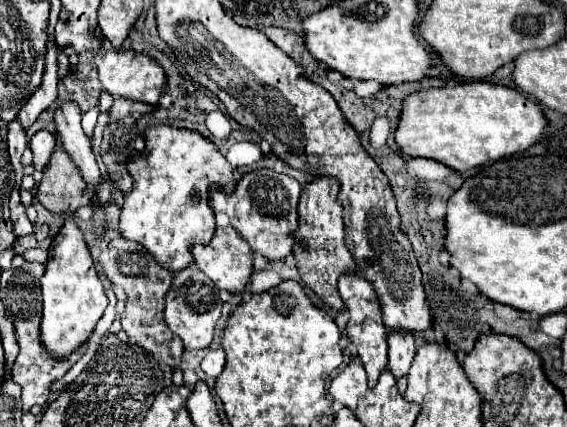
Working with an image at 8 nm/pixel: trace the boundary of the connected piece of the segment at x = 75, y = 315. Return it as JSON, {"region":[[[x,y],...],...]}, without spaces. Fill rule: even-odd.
{"region":[[[72,216],[64,222],[58,236],[54,238],[50,258],[46,262],[46,272],[40,280],[40,290],[44,300],[40,340],[52,358],[64,358],[88,340],[90,332],[94,330],[96,322],[102,318],[108,306],[108,298],[94,268],[94,260],[86,246],[84,232],[78,228]]]}

